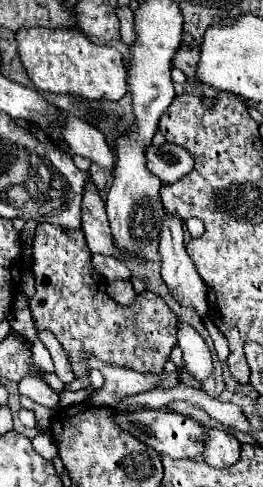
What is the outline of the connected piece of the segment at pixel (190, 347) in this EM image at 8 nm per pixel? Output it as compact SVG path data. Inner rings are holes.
M185 320L177 322L178 346L183 353L183 368L177 370L177 376L181 380L183 374L193 376L199 382L205 382L213 372L213 360L211 350L205 344L203 336Z

